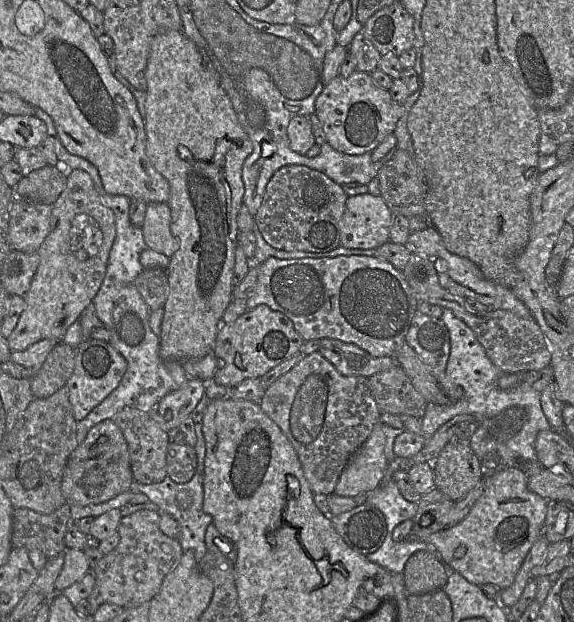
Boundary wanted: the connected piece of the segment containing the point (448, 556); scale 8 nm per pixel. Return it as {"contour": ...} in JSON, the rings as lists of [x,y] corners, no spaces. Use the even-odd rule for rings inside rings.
{"contour":[[[500,467],[486,473],[485,490],[463,520],[427,538],[415,538],[411,530],[408,539],[420,539],[431,544],[441,559],[470,583],[479,586],[494,584],[502,590],[512,585],[527,553],[543,535],[548,501],[528,489],[528,476],[519,467]]]}

